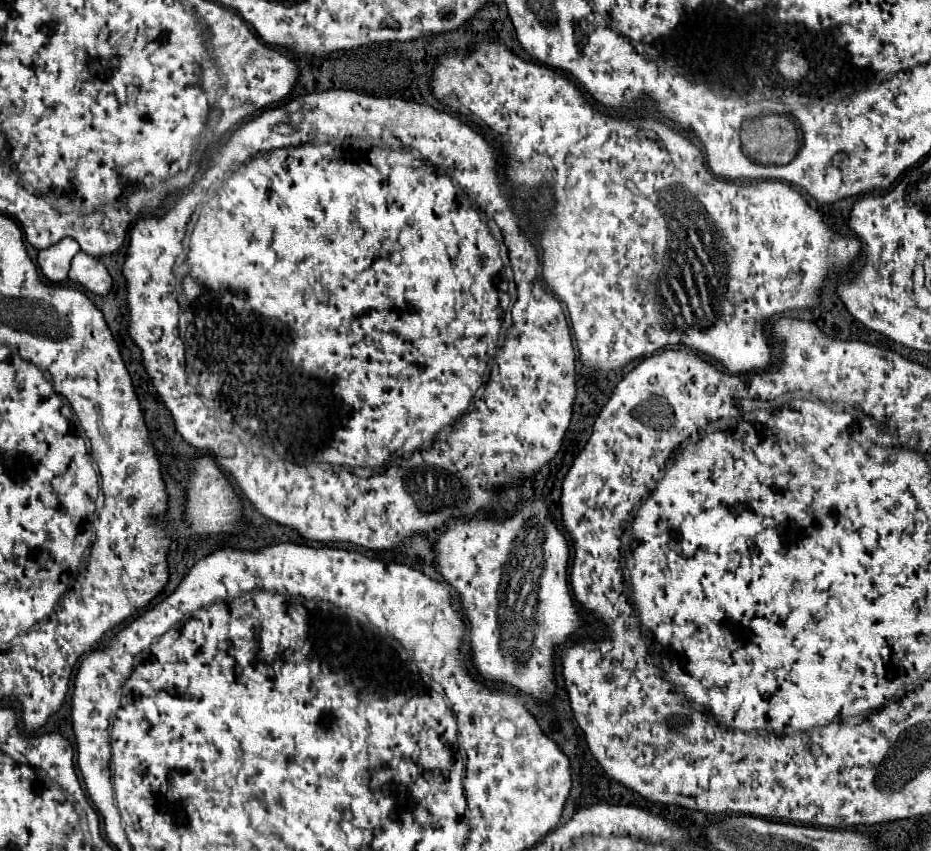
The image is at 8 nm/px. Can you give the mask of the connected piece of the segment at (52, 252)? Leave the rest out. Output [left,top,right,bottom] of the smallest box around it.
[37,238,81,282]

